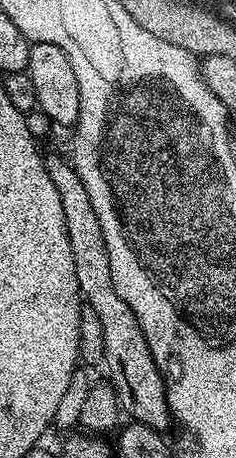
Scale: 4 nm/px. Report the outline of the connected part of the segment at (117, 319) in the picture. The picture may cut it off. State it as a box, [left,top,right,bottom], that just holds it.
[43,153,169,432]

